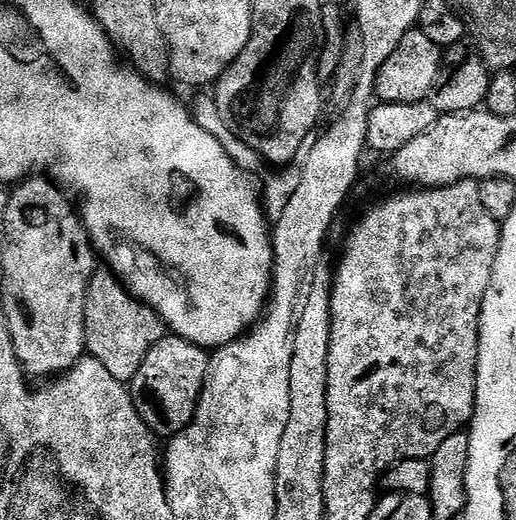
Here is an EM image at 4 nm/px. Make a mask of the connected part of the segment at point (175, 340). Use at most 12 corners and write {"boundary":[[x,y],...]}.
{"boundary":[[167,335],[128,382],[155,438],[190,426],[207,350]]}

